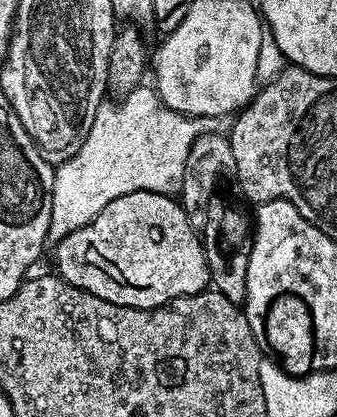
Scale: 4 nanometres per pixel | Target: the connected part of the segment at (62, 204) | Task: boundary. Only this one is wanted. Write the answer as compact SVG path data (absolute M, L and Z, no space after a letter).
M151 86L135 88L128 96L114 102L116 104L110 102L100 104L86 140L75 151L74 156L58 165L51 195L49 236L52 241L63 240L69 233L85 226L97 214L101 214L101 210L105 210L105 206L109 206L113 198L121 198L134 192L160 192L166 196L178 193L185 174L185 158L193 142L203 132L214 132L217 128L214 119L183 116L172 108L166 108Z

